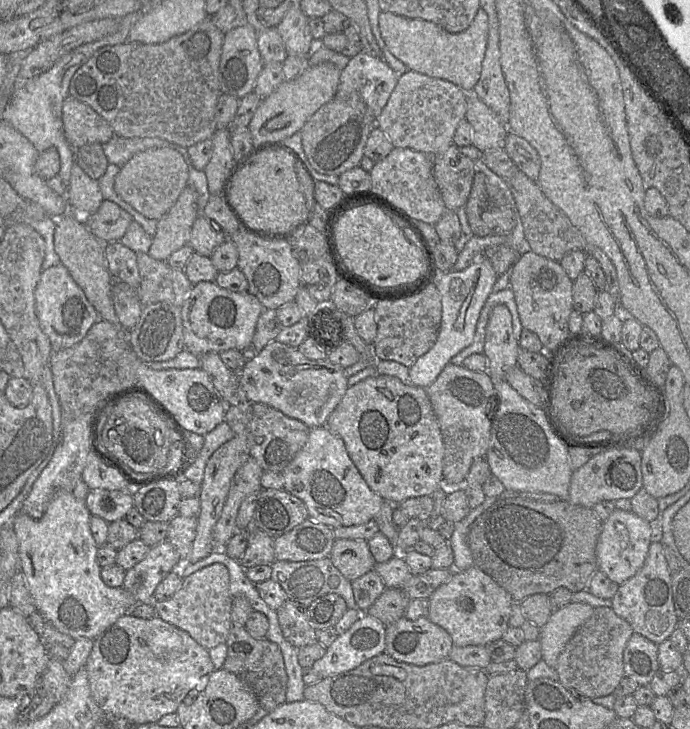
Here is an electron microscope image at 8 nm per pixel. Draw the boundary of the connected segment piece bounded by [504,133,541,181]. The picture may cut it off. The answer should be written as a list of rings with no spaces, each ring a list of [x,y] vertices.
[[[508,133],[504,150],[515,165],[529,179],[536,181],[541,168],[541,160],[537,151],[523,138],[514,133]]]

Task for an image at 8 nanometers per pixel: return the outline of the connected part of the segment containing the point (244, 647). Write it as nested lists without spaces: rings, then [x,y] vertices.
[[[232,625],[226,639],[227,656],[223,669],[238,676],[255,694],[260,708],[268,713],[279,705],[286,703],[287,673],[285,670],[284,660],[279,646],[265,638],[253,638],[242,626]]]

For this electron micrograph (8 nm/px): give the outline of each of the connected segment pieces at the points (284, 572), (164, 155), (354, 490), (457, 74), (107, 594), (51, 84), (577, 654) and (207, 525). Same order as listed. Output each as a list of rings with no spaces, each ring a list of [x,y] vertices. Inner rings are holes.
[[[329,557],[299,562],[275,560],[271,567],[272,575],[270,579],[279,584],[287,594],[288,599],[293,602],[298,602],[307,608],[320,597],[327,594],[338,594],[345,600],[349,609],[358,609],[354,600],[351,581],[341,574]]]
[[[169,147],[151,148],[134,154],[114,180],[114,190],[136,211],[150,219],[160,219],[177,201],[188,184],[188,167],[183,156]]]
[[[326,426],[311,428],[303,448],[283,470],[286,491],[302,500],[309,518],[331,528],[375,520],[384,500],[373,492],[350,459],[343,440]]]
[[[481,7],[471,25],[460,33],[447,32],[430,21],[406,18],[384,11],[379,16],[379,27],[382,38],[390,52],[403,62],[408,70],[449,81],[459,86],[466,93],[473,93],[473,89],[480,78],[488,42],[488,16]]]
[[[58,491],[39,519],[17,513],[11,526],[19,542],[19,571],[27,580],[37,612],[59,632],[73,639],[96,639],[120,617],[130,615],[140,604],[134,595],[123,587],[109,587],[101,578],[97,562],[98,547],[90,529],[90,514],[85,500],[76,498],[72,492]]]
[[[130,13],[120,19],[119,29],[102,39],[82,44],[61,56],[47,71],[32,78],[17,76],[10,99],[3,111],[2,119],[11,124],[26,137],[37,149],[43,152],[55,148],[59,154],[59,177],[64,185],[69,184],[70,172],[75,162],[75,150],[65,138],[62,121],[62,104],[68,96],[69,84],[77,69],[85,63],[98,49],[127,42],[127,37],[134,23],[143,13]]]
[[[595,607],[590,618],[577,630],[558,657],[555,669],[558,682],[579,700],[613,694],[625,677],[623,653],[633,634],[631,625],[611,607]]]
[[[235,435],[232,439],[222,444],[207,461],[204,470],[204,478],[198,495],[200,510],[197,516],[196,536],[186,562],[197,562],[208,556],[214,550],[214,526],[221,516],[235,473],[249,457],[249,448],[245,440]]]

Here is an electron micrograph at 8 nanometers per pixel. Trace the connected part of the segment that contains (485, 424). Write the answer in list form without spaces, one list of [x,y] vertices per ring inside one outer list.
[[[447,364],[437,379],[426,388],[438,420],[444,444],[443,484],[462,487],[473,462],[485,457],[492,420],[497,408],[494,379],[488,372],[474,372],[462,365]]]

